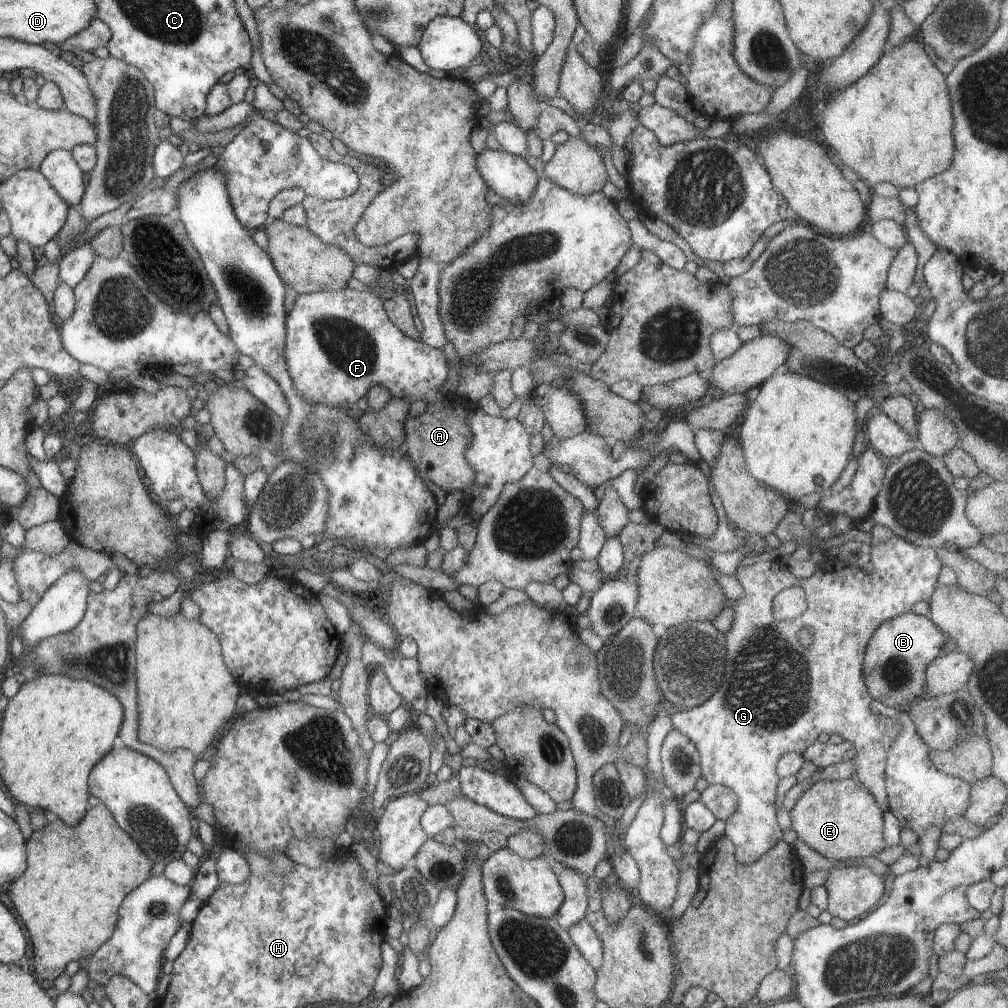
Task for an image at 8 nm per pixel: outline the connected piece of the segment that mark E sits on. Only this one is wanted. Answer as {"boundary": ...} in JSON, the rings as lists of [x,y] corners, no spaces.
{"boundary":[[[856,776],[813,783],[796,801],[789,814],[797,838],[835,865],[865,861],[887,847],[883,835],[883,810]]]}

